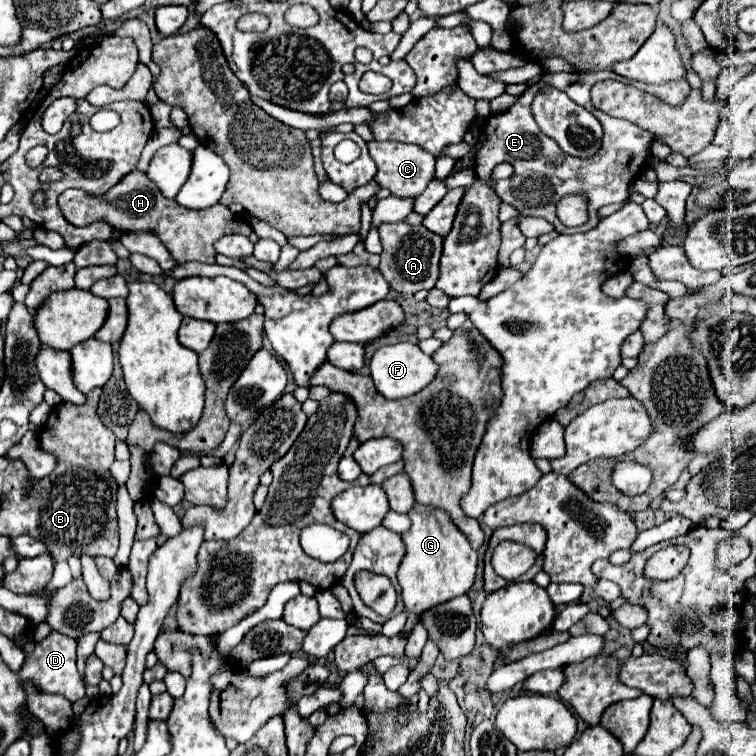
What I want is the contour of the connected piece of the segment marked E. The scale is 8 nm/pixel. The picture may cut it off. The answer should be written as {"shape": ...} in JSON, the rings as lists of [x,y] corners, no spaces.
{"shape":[[[610,69],[604,71],[596,71],[596,73],[544,73],[542,81],[548,81],[548,87],[556,87],[564,93],[568,93],[578,105],[586,107],[592,115],[598,117],[598,121],[604,127],[604,139],[602,139],[602,147],[600,153],[596,153],[590,159],[576,159],[570,157],[568,153],[560,151],[558,143],[554,139],[548,139],[538,123],[534,121],[534,115],[530,111],[532,105],[532,95],[536,95],[536,91],[532,89],[532,85],[528,87],[528,91],[524,91],[520,95],[520,99],[506,111],[506,113],[498,113],[492,115],[486,123],[486,143],[484,147],[476,153],[476,175],[480,179],[490,179],[492,169],[498,163],[510,163],[514,167],[514,175],[506,181],[498,181],[496,189],[498,189],[498,197],[516,207],[520,215],[534,215],[534,217],[544,217],[546,221],[550,221],[558,233],[568,233],[568,231],[578,231],[578,227],[570,229],[564,227],[554,209],[556,203],[560,201],[560,197],[564,197],[566,193],[586,193],[588,197],[588,211],[590,211],[590,219],[586,225],[582,225],[582,231],[590,231],[592,227],[596,227],[602,217],[598,215],[598,209],[604,205],[612,205],[612,203],[622,203],[628,199],[628,183],[640,175],[640,171],[646,169],[646,161],[650,155],[650,145],[654,141],[654,135],[636,127],[630,121],[624,119],[612,119],[608,115],[604,115],[600,109],[592,107],[590,101],[590,89],[604,79],[618,79],[618,81],[626,81],[620,75],[616,75]]]}

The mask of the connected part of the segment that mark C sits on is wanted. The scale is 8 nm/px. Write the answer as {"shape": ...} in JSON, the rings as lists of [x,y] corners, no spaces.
{"shape":[[[368,141],[368,151],[378,167],[378,173],[374,177],[376,183],[388,189],[396,197],[418,197],[424,191],[424,187],[428,187],[430,179],[434,177],[436,157],[424,151],[422,147],[396,143],[396,141]]]}

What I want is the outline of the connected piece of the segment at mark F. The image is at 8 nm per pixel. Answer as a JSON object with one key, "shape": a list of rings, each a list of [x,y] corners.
{"shape":[[[408,341],[382,345],[380,349],[376,349],[376,353],[370,359],[370,373],[372,373],[374,385],[386,399],[400,399],[400,397],[418,393],[432,381],[436,371],[438,371],[438,365],[432,361],[432,357],[424,355],[416,343],[408,343]]]}

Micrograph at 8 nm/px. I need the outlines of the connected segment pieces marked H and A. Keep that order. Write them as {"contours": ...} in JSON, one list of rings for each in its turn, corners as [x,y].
{"contours":[[[[140,171],[128,173],[102,197],[90,197],[80,189],[66,189],[58,197],[58,205],[62,209],[64,219],[68,219],[68,223],[72,223],[74,227],[90,225],[96,219],[106,219],[114,229],[120,231],[152,229],[156,231],[160,241],[166,245],[166,249],[178,263],[186,263],[186,261],[216,263],[216,249],[214,249],[216,239],[230,233],[242,233],[242,235],[252,233],[252,227],[248,227],[246,219],[240,215],[232,215],[232,211],[226,205],[218,203],[202,211],[180,207],[174,199],[166,199],[160,193],[160,189],[146,177],[146,173]]],[[[404,221],[394,225],[382,225],[380,229],[380,241],[382,241],[382,261],[380,261],[380,273],[384,279],[388,279],[390,289],[398,291],[400,295],[414,295],[420,289],[432,289],[438,279],[438,261],[442,253],[442,237],[434,235],[426,227],[410,227]]]]}

